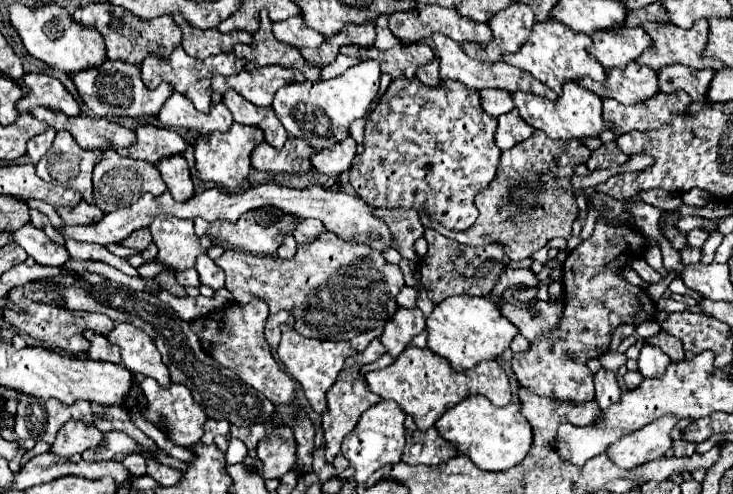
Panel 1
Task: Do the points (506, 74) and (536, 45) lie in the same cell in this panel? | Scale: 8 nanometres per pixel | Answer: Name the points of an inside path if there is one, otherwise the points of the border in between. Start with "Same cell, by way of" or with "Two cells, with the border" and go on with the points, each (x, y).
Two cells, with the border (502, 60), (504, 63), (509, 63), (522, 71), (526, 71), (534, 79), (550, 87), (559, 96)

